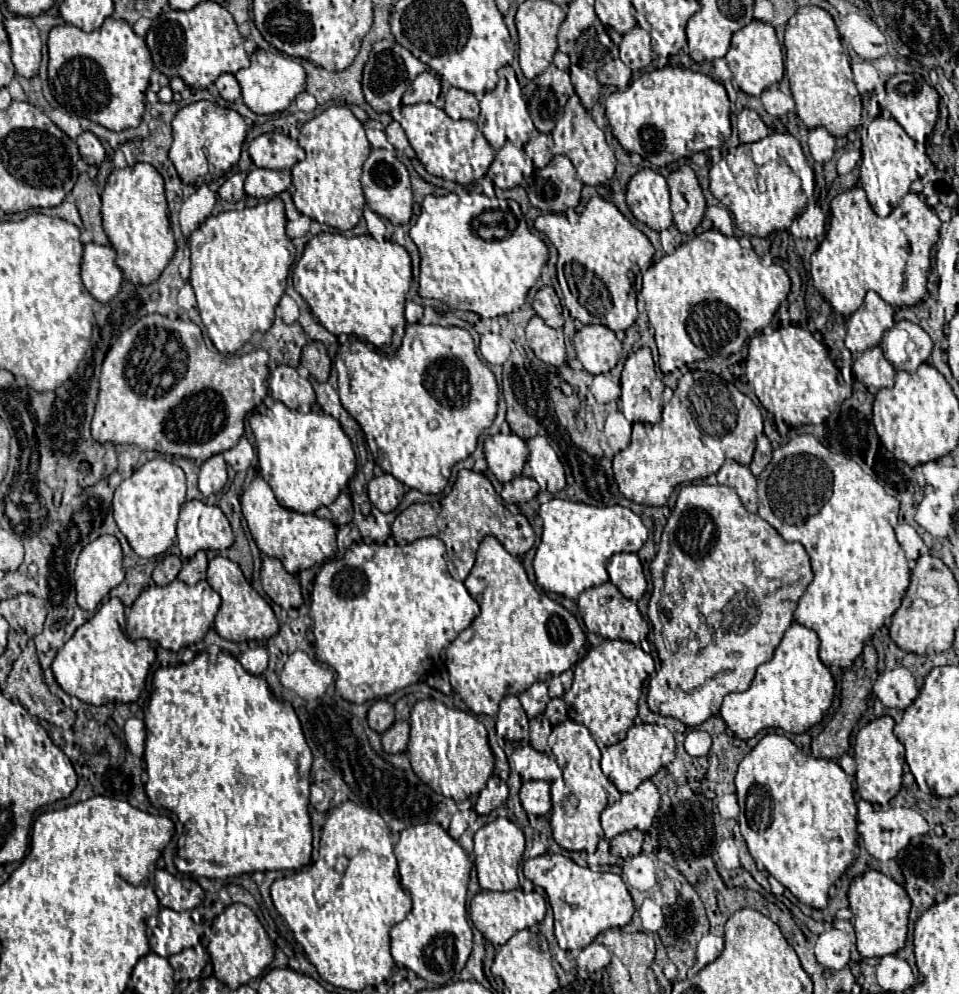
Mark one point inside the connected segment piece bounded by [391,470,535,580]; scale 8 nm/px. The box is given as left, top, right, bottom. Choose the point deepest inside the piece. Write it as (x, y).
(471, 511)

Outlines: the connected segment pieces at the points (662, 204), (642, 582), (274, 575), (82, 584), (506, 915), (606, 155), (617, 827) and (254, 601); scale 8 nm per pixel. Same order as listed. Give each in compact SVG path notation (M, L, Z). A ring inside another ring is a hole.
M651 168L639 170L627 184L627 206L633 216L651 230L661 232L673 224L669 188L665 178Z
M613 554L607 562L609 580L623 592L623 596L631 600L639 600L647 588L647 580L643 574L643 566L637 554Z
M263 556L263 566L261 566L261 586L265 594L279 604L281 608L299 608L303 604L301 596L301 586L299 580L285 572L283 564L277 558Z
M99 536L97 540L89 542L77 560L75 568L75 592L77 592L77 604L81 610L95 610L97 604L115 588L123 582L125 570L123 570L123 552L121 544L115 536Z
M520 888L513 892L487 892L481 890L479 894L473 896L471 904L469 904L469 918L473 920L475 928L487 938L491 940L495 946L505 944L517 930L523 928L531 928L540 923L546 914L546 901L537 892L523 892Z
M573 94L565 106L565 114L561 116L561 120L555 124L553 132L553 142L555 142L555 150L563 156L567 156L575 170L577 170L577 178L583 182L583 184L591 184L591 186L597 186L597 184L603 184L605 180L613 178L615 174L615 154L613 150L607 146L605 142L605 134L597 128L595 120L591 118L591 114L583 108L581 100L577 94Z
M645 780L633 792L623 794L613 806L603 810L601 824L607 838L627 830L647 832L661 804L659 792L651 780Z
M217 556L207 568L209 586L221 596L221 608L217 612L217 634L229 642L249 642L249 640L269 640L279 632L279 622L271 606L251 588L251 584L241 574L239 566L229 558Z

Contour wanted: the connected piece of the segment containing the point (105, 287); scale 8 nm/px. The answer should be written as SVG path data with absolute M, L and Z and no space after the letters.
M95 242L85 244L81 280L95 300L109 302L123 282L123 272L115 264L115 250Z

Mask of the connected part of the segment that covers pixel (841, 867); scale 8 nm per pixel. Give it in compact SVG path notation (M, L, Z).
M767 734L739 764L735 776L736 796L739 798L739 826L747 842L749 854L761 862L791 894L811 906L827 908L827 892L835 880L851 866L857 848L857 802L851 778L833 760L813 758L799 750L789 738Z

